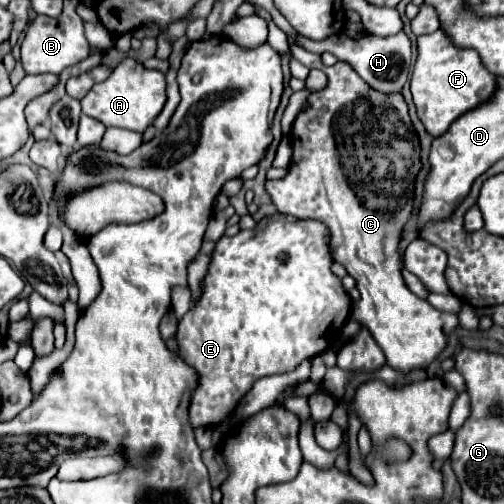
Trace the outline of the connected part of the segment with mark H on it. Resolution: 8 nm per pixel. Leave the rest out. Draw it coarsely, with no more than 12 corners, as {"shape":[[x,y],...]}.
{"shape":[[405,32],[333,34],[299,44],[331,52],[373,90],[401,92],[411,66]]}

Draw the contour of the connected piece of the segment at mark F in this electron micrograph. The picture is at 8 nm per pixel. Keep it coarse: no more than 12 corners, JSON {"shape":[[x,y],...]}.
{"shape":[[417,38],[411,94],[435,138],[495,92],[475,50]]}

